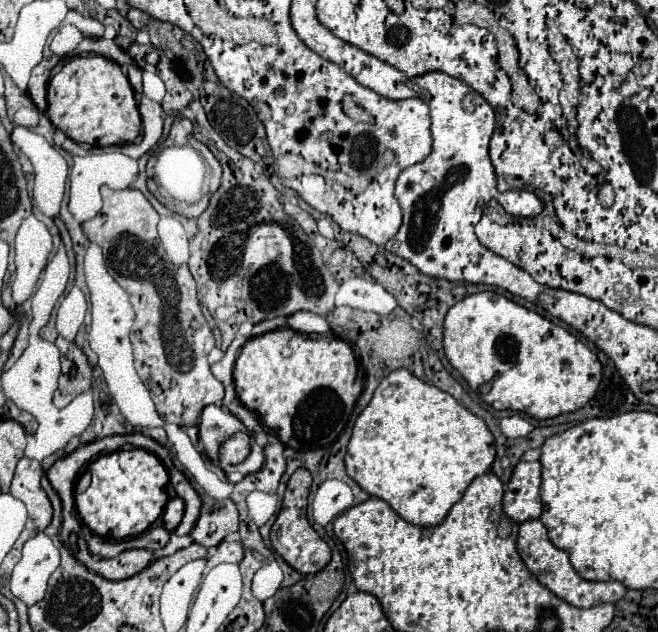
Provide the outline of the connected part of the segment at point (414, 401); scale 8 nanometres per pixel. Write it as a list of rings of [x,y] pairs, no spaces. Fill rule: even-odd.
[[[396,369],[392,371],[386,379],[382,379],[382,383],[376,387],[376,393],[370,401],[370,405],[362,411],[362,415],[356,419],[356,425],[354,425],[354,433],[352,433],[352,439],[348,443],[348,453],[346,453],[346,473],[372,497],[378,497],[382,501],[386,501],[404,521],[412,523],[412,525],[420,525],[420,527],[430,527],[430,525],[440,525],[448,511],[452,509],[454,503],[458,503],[464,495],[464,491],[468,489],[468,485],[478,477],[478,475],[484,475],[490,471],[492,463],[494,463],[494,457],[496,457],[496,447],[494,447],[494,437],[490,433],[490,429],[486,427],[486,423],[472,415],[466,407],[462,407],[452,395],[440,391],[438,387],[434,385],[428,385],[424,381],[420,381],[418,377],[414,377],[410,371],[406,369]]]

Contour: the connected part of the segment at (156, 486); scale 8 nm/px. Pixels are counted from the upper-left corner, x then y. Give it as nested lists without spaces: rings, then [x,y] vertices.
[[[120,449],[100,455],[88,469],[92,473],[92,485],[76,495],[76,509],[96,535],[116,541],[136,537],[148,531],[148,527],[162,515],[168,501],[168,473],[152,453],[144,449]]]

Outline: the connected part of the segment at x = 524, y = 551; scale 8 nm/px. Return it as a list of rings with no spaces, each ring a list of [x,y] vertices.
[[[534,519],[534,521],[524,521],[520,525],[520,533],[518,533],[518,553],[524,561],[524,565],[530,569],[530,573],[544,585],[548,587],[554,595],[558,595],[560,599],[564,599],[566,603],[574,605],[574,607],[594,607],[594,605],[600,605],[600,603],[618,603],[624,593],[626,593],[626,587],[620,583],[620,581],[604,581],[604,583],[592,583],[592,581],[586,581],[582,579],[574,567],[570,565],[570,559],[568,559],[568,553],[554,547],[548,539],[548,533],[546,533],[546,527],[542,525],[540,519]]]

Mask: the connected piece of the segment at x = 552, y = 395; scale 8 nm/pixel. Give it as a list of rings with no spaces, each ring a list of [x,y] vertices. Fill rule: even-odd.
[[[494,291],[468,295],[450,307],[444,321],[444,353],[482,401],[498,411],[522,411],[534,419],[550,419],[582,409],[596,395],[602,381],[602,365],[596,353],[590,351],[576,335]]]

